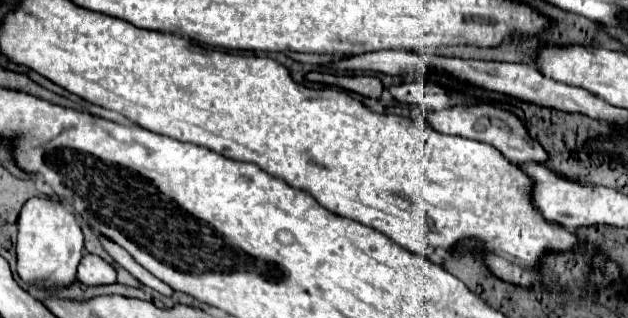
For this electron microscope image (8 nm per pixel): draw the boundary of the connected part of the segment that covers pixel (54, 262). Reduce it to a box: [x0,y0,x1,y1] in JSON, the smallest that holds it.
[17,197,83,289]

